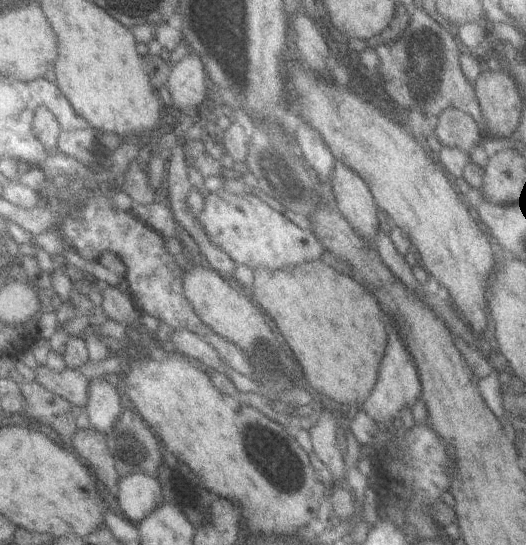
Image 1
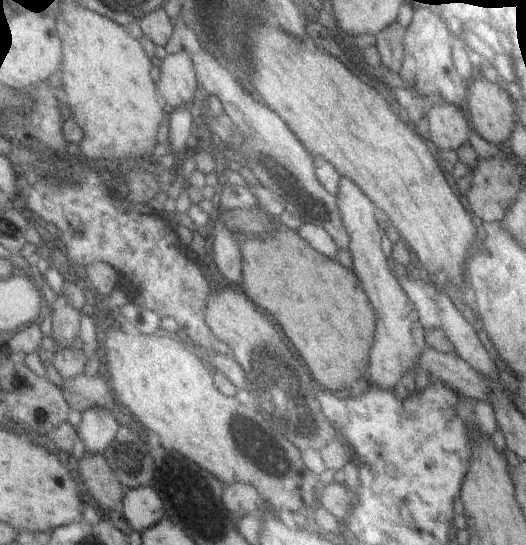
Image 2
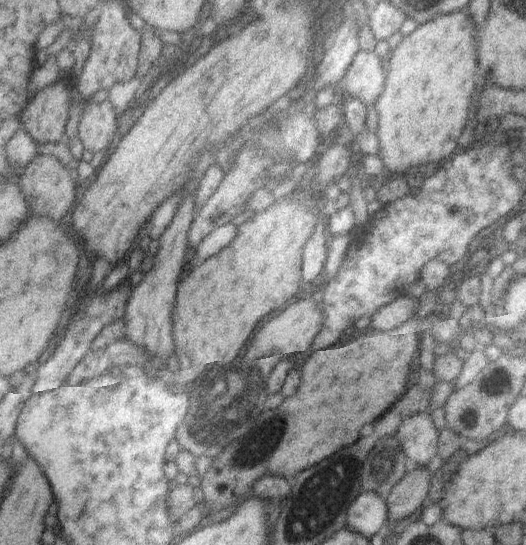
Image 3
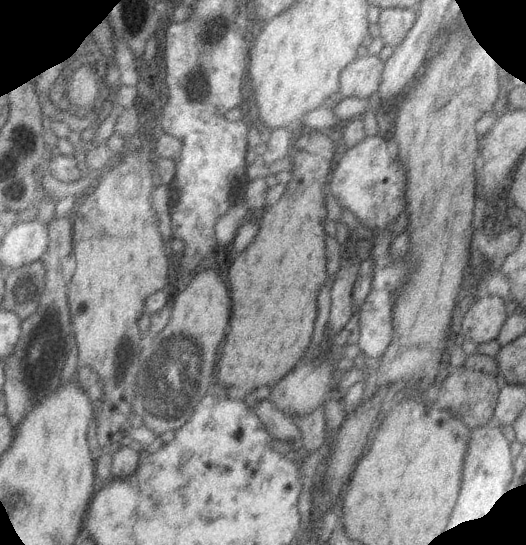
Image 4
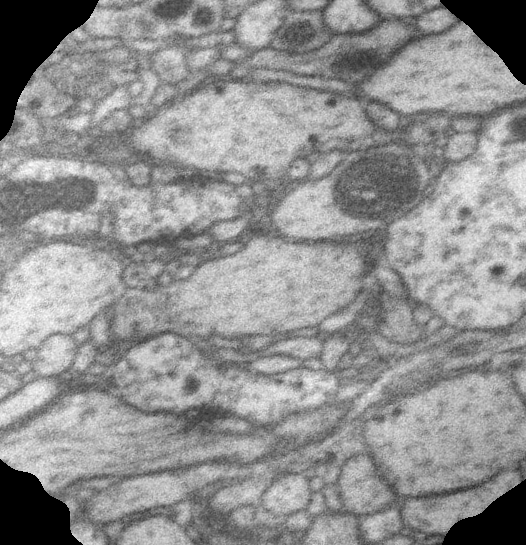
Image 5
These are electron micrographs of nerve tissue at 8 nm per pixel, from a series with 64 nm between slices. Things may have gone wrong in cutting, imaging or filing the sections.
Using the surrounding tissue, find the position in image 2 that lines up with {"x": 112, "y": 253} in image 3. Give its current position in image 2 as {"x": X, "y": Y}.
{"x": 426, "y": 254}

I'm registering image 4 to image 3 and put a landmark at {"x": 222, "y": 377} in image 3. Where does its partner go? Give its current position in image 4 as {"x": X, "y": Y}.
{"x": 198, "y": 357}

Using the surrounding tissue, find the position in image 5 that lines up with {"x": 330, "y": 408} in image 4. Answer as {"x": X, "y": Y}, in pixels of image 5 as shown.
{"x": 392, "y": 349}

